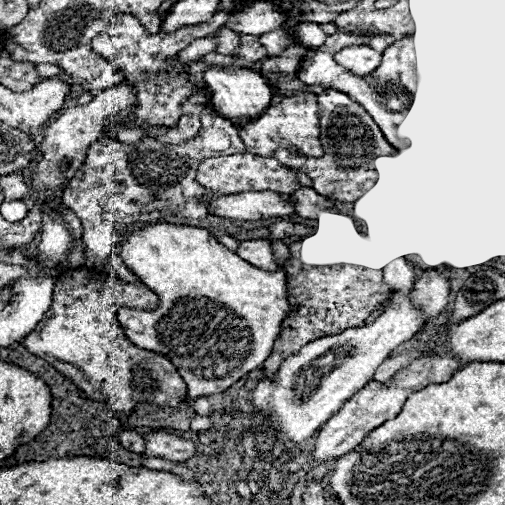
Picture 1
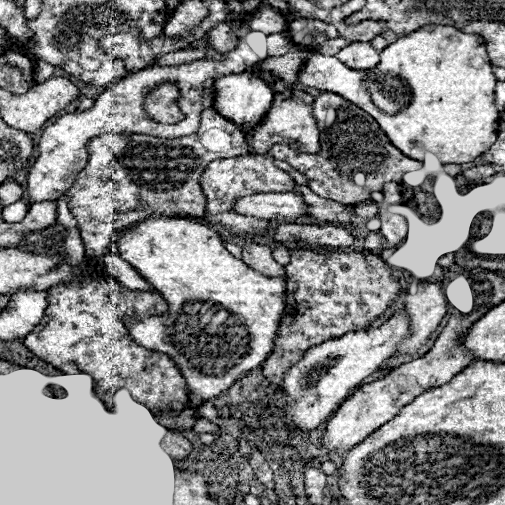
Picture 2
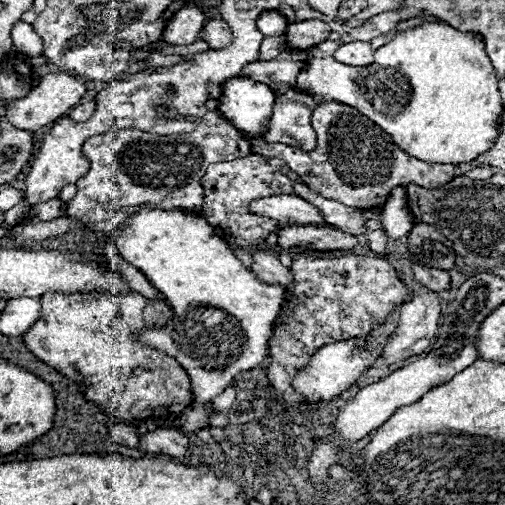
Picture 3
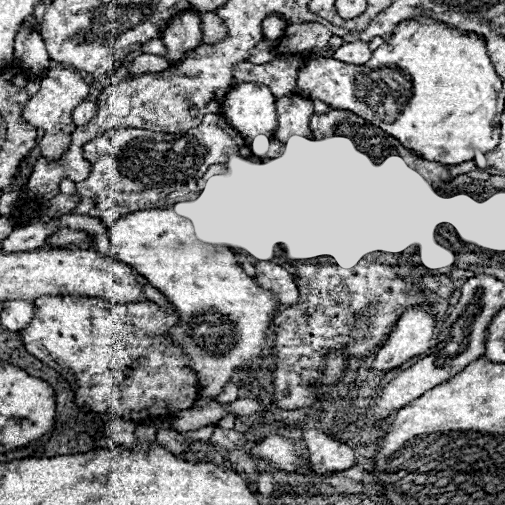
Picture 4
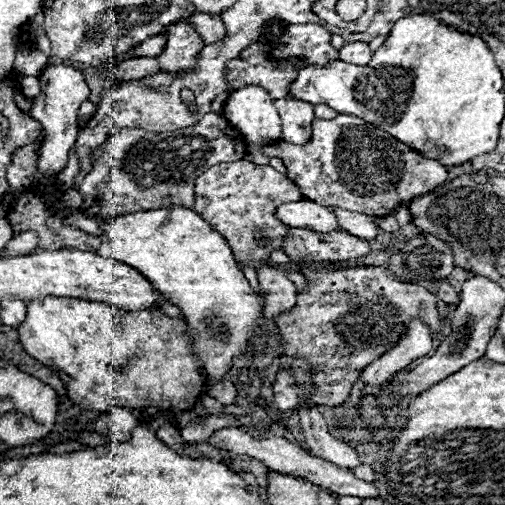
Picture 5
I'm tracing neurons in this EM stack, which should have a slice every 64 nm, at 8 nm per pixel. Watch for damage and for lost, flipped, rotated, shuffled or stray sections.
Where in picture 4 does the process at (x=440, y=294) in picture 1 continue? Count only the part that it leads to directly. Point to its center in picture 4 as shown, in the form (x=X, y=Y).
(x=412, y=337)

